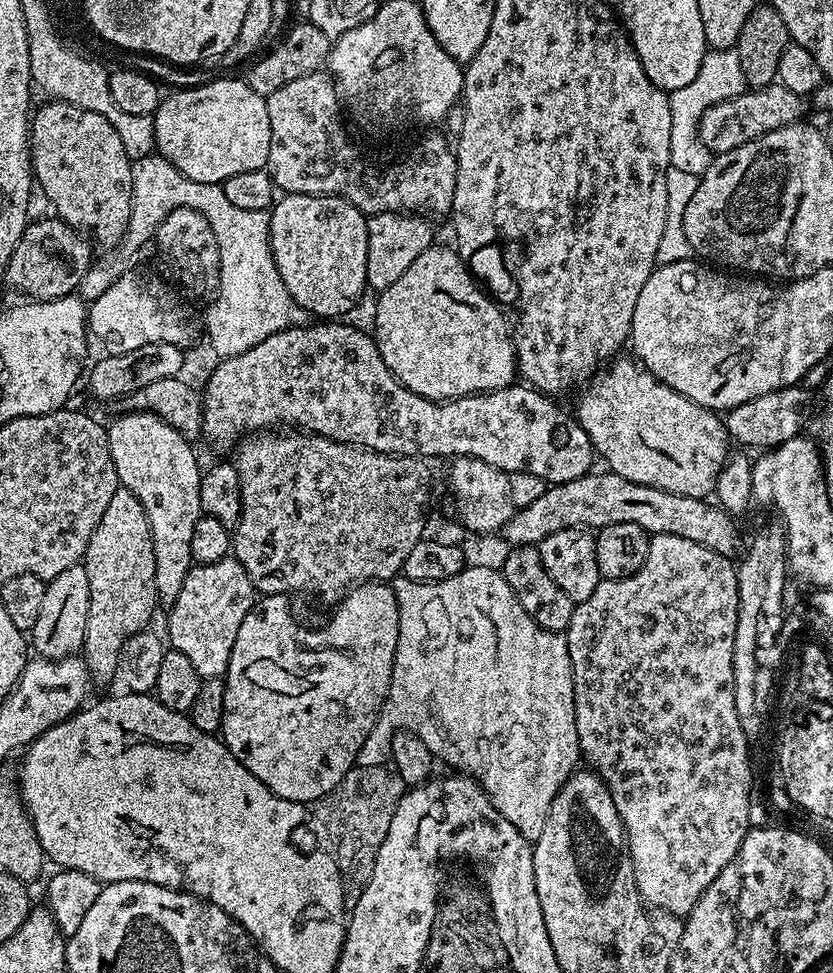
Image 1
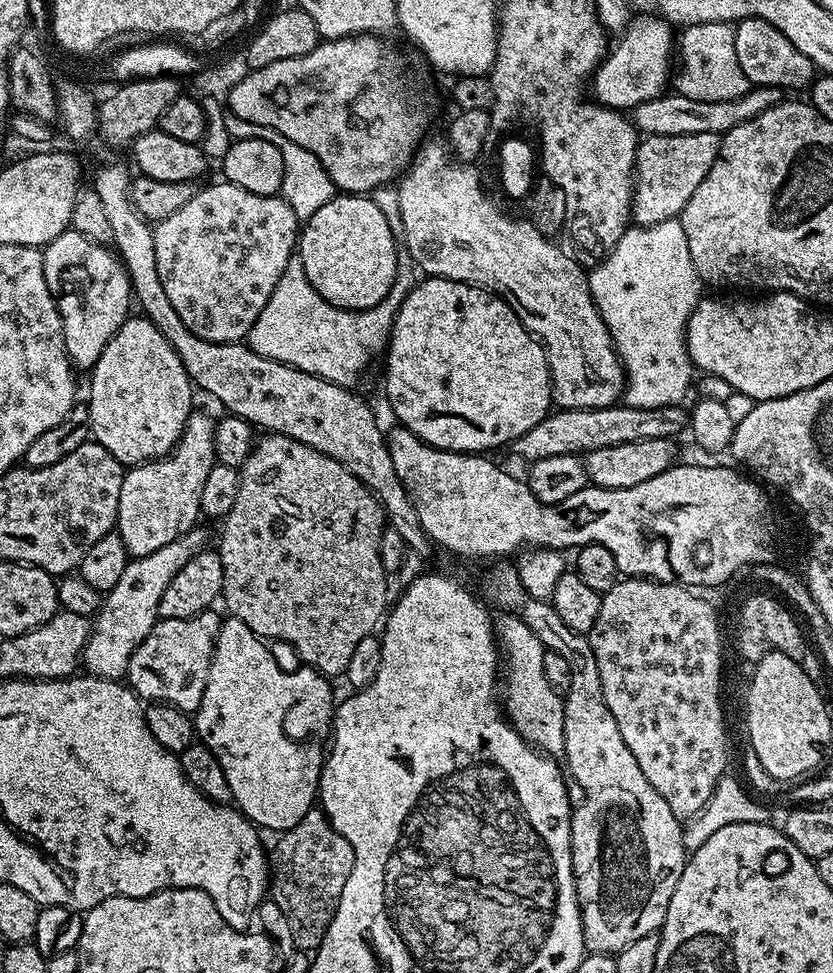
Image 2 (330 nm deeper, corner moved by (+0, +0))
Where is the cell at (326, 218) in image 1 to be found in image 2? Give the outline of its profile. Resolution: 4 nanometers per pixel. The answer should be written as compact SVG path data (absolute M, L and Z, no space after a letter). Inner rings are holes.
M336 194L317 213L314 213L312 217L303 221L302 227L298 232L298 255L302 266L306 270L306 278L310 282L310 286L314 286L314 290L318 290L318 294L322 294L322 298L326 302L330 302L336 308L343 308L349 312L361 312L370 306L378 306L378 302L382 302L382 298L386 298L386 294L396 277L397 247L398 241L390 234L390 226L388 225L387 218L382 215L382 210L378 210L378 206L374 206L372 199L364 194Z

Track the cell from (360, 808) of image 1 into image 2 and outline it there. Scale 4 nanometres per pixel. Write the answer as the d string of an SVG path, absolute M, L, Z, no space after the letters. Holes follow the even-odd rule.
M313 806L300 824L277 840L280 841L270 872L270 896L286 918L293 949L312 954L322 946L322 938L326 938L326 930L338 910L342 890L346 890L346 878L354 870L354 850L342 834L332 829L319 806Z

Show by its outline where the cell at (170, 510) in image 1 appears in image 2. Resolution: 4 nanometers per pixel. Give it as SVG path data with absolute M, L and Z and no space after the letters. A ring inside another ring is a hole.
M143 314L129 315L128 319L110 338L106 350L90 370L92 381L88 384L89 426L91 439L101 444L119 464L135 466L147 464L149 460L159 460L175 448L184 433L188 417L194 411L192 392L194 385L189 380L174 346L166 342L164 335Z

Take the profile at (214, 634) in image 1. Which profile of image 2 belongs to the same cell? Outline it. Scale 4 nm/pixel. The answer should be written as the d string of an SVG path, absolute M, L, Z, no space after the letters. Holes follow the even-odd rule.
M209 610L190 618L157 619L150 634L146 634L138 650L134 650L126 677L127 687L141 701L163 702L183 712L195 713L206 690L216 635L222 623L221 617L214 613Z

